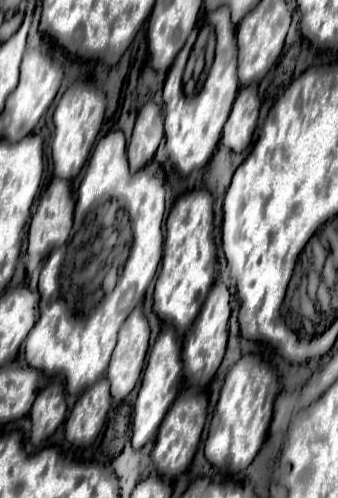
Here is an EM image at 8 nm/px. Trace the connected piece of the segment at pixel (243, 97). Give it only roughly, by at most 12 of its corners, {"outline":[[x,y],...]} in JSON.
{"outline":[[241,86],[221,142],[233,152],[251,144],[259,94]]}

